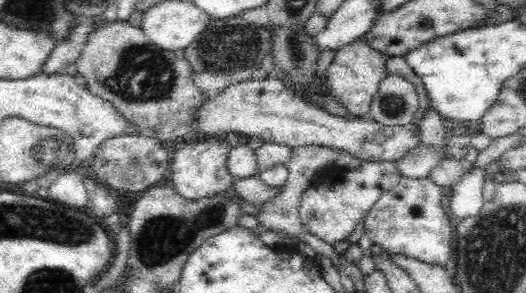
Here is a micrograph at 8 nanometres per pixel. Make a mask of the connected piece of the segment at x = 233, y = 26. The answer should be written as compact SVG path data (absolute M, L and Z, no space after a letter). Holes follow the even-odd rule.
M243 17L233 20L213 20L189 46L179 54L191 65L191 77L205 95L217 94L224 88L249 79L258 79L266 71L263 59L271 50L271 32L261 25L249 23ZM219 34L223 34L219 38Z

